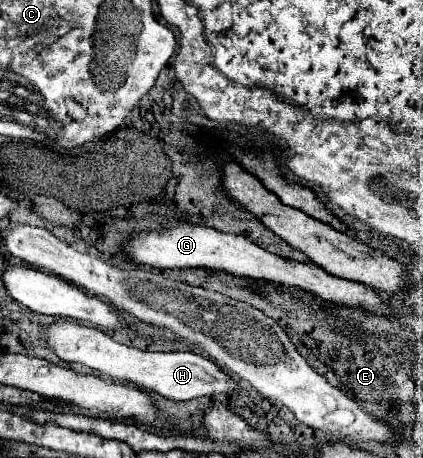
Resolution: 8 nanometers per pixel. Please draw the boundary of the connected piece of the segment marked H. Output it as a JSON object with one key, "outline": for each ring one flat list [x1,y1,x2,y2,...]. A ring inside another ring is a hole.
{"outline":[[50,323,46,325,46,343,52,347,52,351,64,359,64,361,74,361,82,363,86,367,92,367,102,373,106,379,114,381,126,381,132,383,140,389,146,391,158,391,160,395,174,399,174,401,184,401,184,399,196,399,196,397,212,397,212,395,230,395,238,393,240,385,226,375,214,361,196,355,192,351,178,353,178,351,168,351,168,353,150,353,134,347,126,347,122,343,116,343,110,335,106,335,100,329,86,327,80,323]]}

